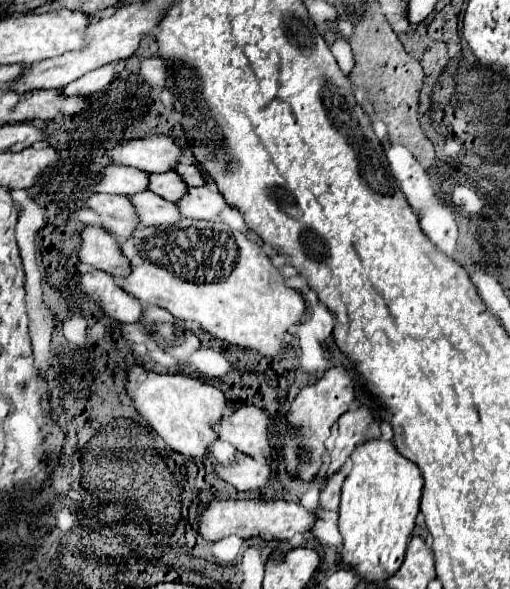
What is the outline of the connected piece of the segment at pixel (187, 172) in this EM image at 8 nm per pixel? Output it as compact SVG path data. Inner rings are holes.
M178 164L174 171L178 172L182 178L184 178L184 182L188 184L188 186L204 186L204 184L208 184L208 178L206 178L206 174L204 174L204 170L200 170L198 166L194 166L194 164Z

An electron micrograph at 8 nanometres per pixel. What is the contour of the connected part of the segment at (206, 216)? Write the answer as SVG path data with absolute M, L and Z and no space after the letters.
M210 184L204 188L190 188L188 194L178 202L178 206L182 216L196 220L214 220L226 208L232 208L228 202L224 202L220 190Z

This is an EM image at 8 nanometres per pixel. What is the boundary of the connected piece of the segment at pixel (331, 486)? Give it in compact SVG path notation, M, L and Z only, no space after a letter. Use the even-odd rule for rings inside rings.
M336 472L326 480L326 486L320 490L320 508L322 510L338 510L340 488L342 488L344 478L346 478L344 472Z

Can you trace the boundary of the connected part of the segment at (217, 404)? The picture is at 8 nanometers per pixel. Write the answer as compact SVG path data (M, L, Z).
M136 366L128 372L126 390L132 396L136 410L166 440L172 450L190 458L208 456L208 446L218 440L214 426L222 420L222 412L226 408L226 398L216 386L182 374L156 374Z

